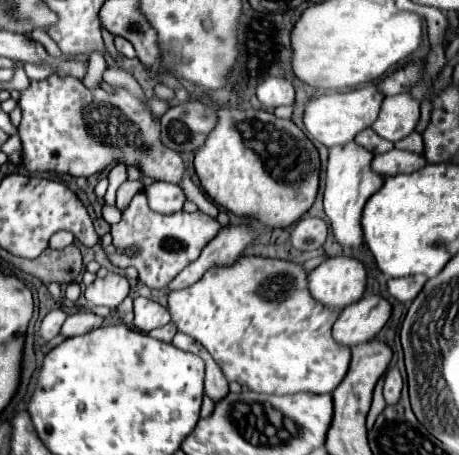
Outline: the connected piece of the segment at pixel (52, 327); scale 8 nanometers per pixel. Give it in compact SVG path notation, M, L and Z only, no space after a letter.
M53 310L53 312L49 312L49 314L43 318L41 328L39 328L41 338L43 338L45 342L49 342L51 338L55 338L55 336L59 334L61 324L65 322L65 318L67 318L67 314L65 314L63 310Z

